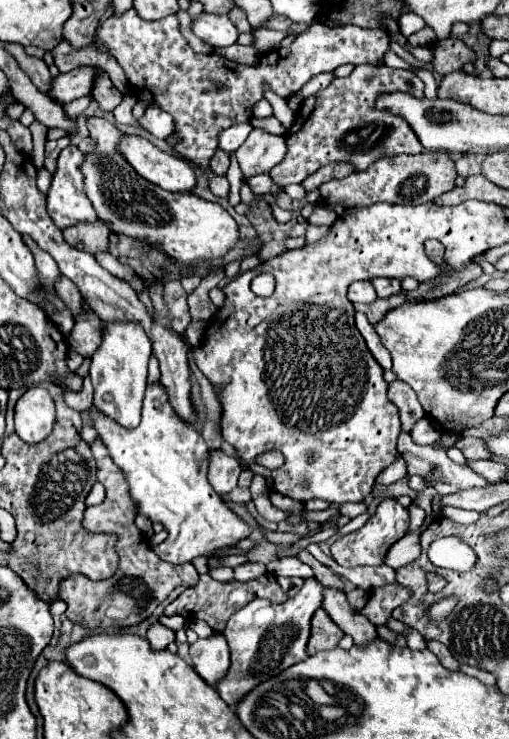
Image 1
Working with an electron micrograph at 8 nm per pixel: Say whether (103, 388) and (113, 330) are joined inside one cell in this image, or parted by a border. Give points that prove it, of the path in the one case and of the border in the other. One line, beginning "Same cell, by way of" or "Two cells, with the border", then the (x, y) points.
Same cell, by way of (110, 372)

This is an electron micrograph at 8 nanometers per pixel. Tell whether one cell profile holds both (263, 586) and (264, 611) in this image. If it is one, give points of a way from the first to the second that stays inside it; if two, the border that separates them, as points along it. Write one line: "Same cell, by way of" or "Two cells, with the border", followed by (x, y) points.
Two cells, with the border (222, 632), (228, 619), (255, 598), (269, 599), (272, 603), (284, 603), (289, 598)

